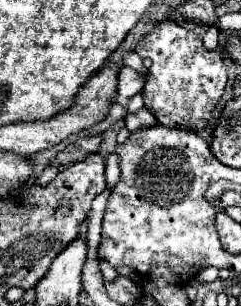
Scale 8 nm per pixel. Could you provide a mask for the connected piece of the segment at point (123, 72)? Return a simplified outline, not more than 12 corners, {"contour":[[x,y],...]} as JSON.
{"contour":[[122,67],[118,73],[118,97],[130,99],[142,89],[142,77]]}

